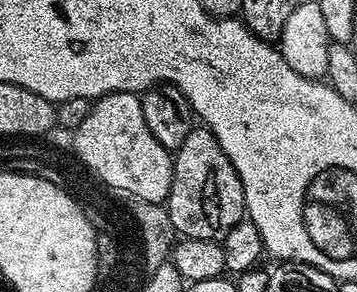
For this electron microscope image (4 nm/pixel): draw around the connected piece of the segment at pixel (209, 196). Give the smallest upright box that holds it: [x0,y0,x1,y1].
[172,127,246,240]

